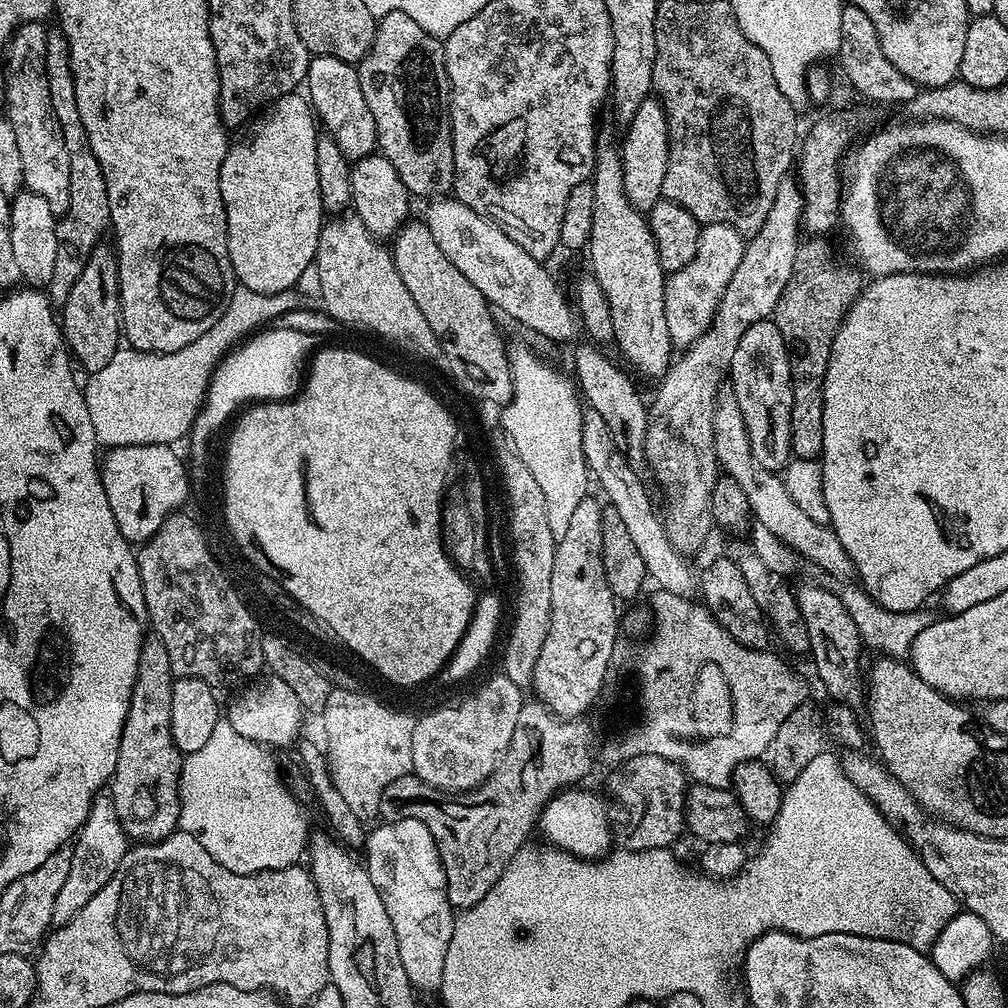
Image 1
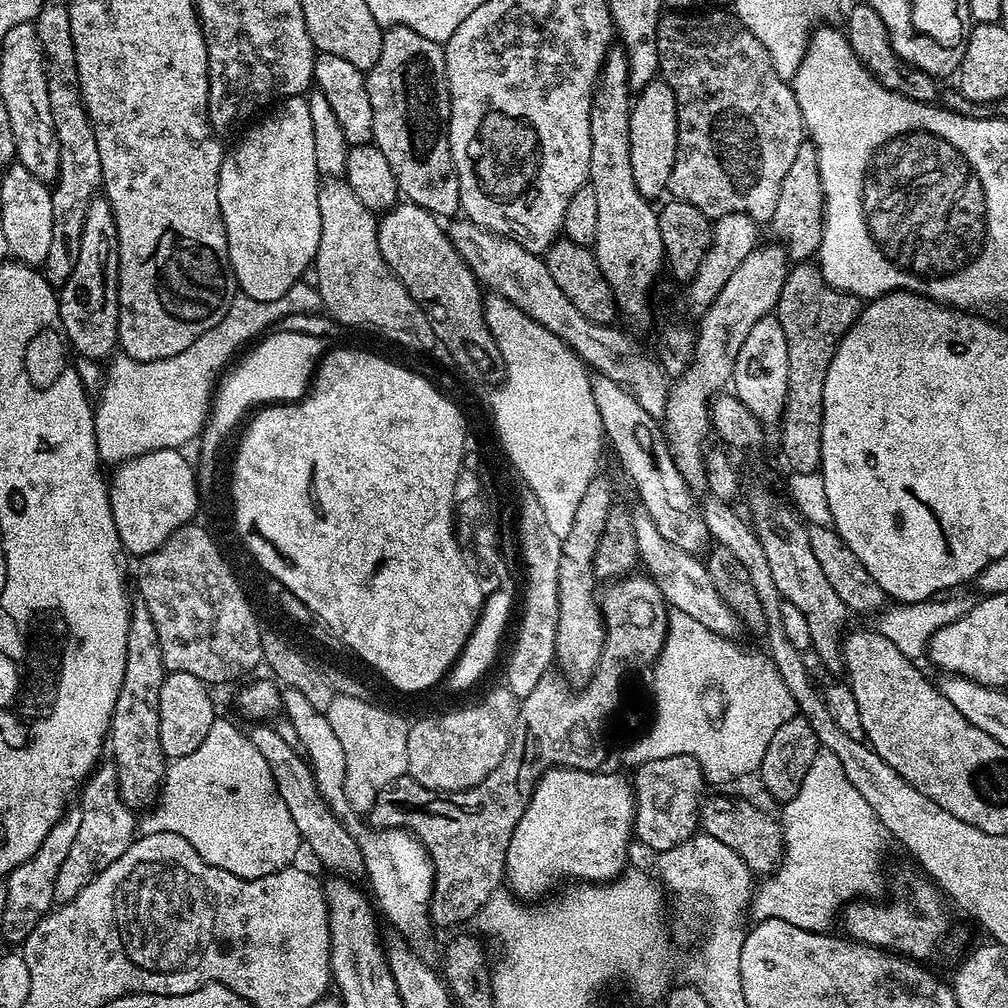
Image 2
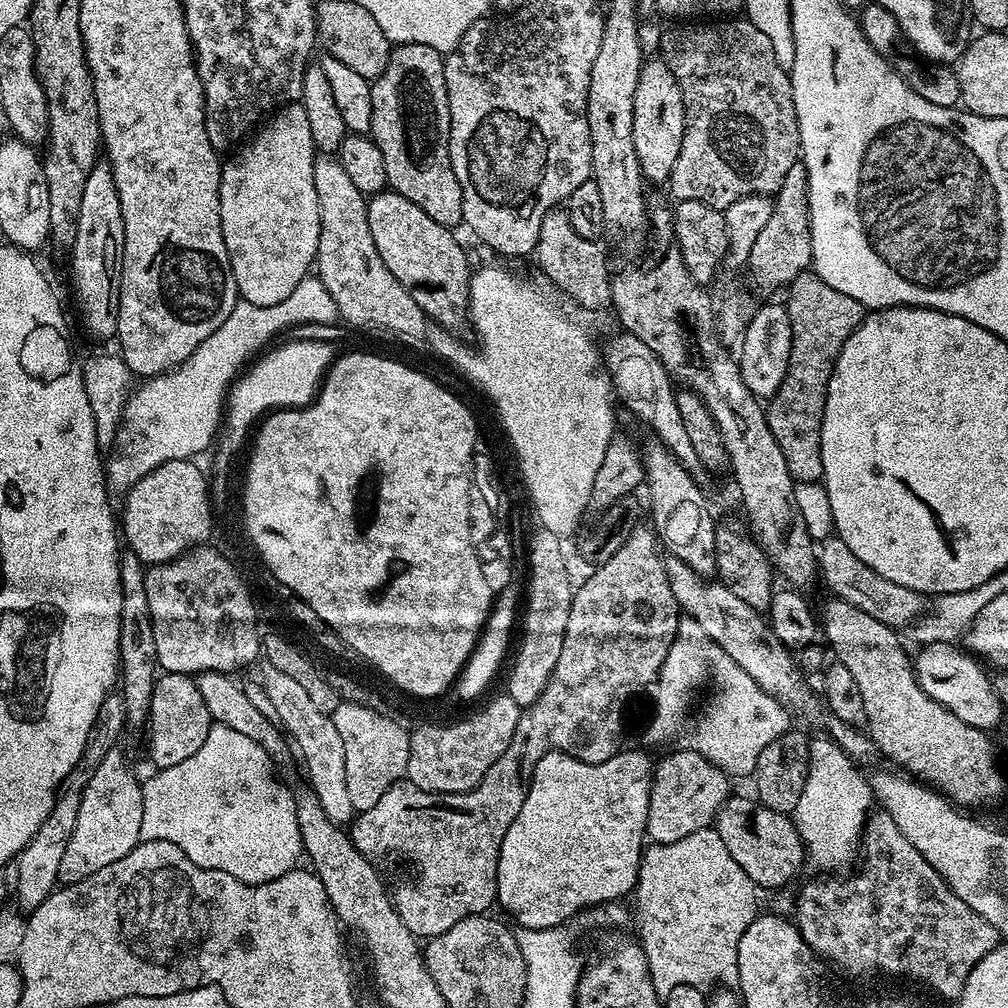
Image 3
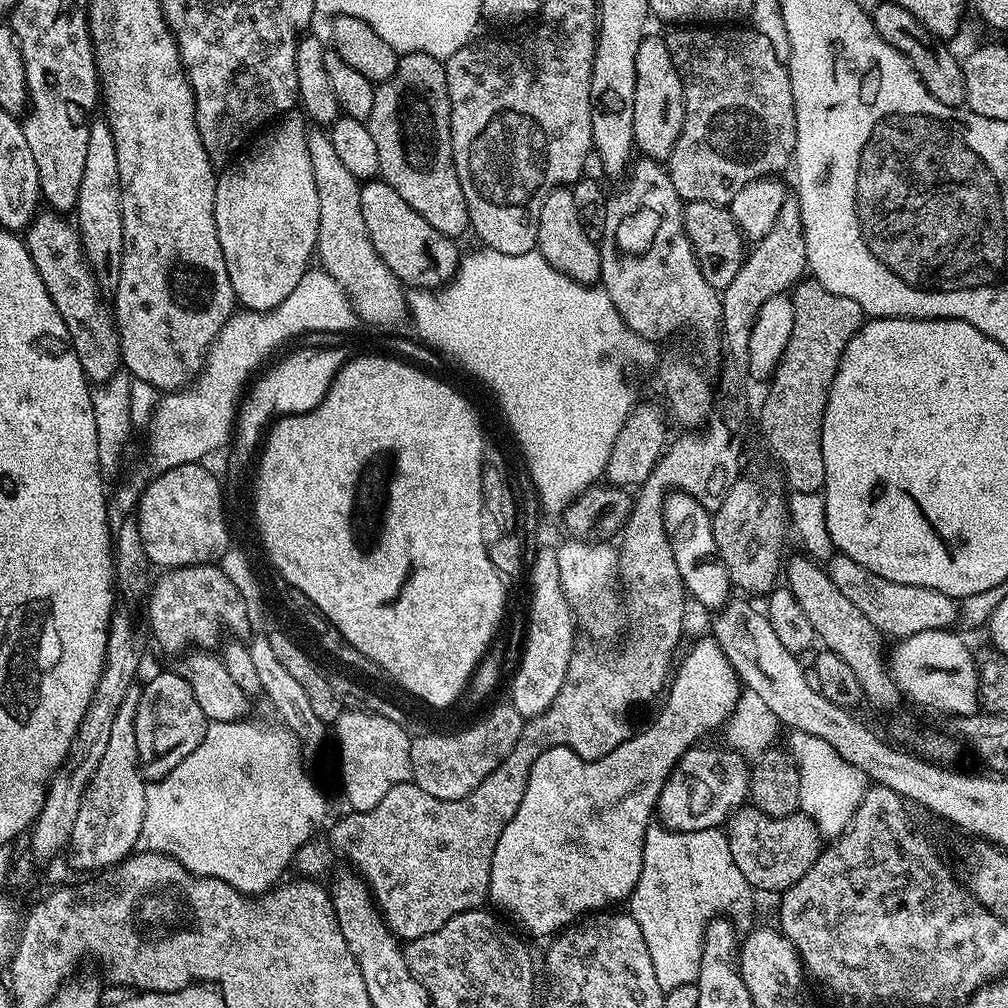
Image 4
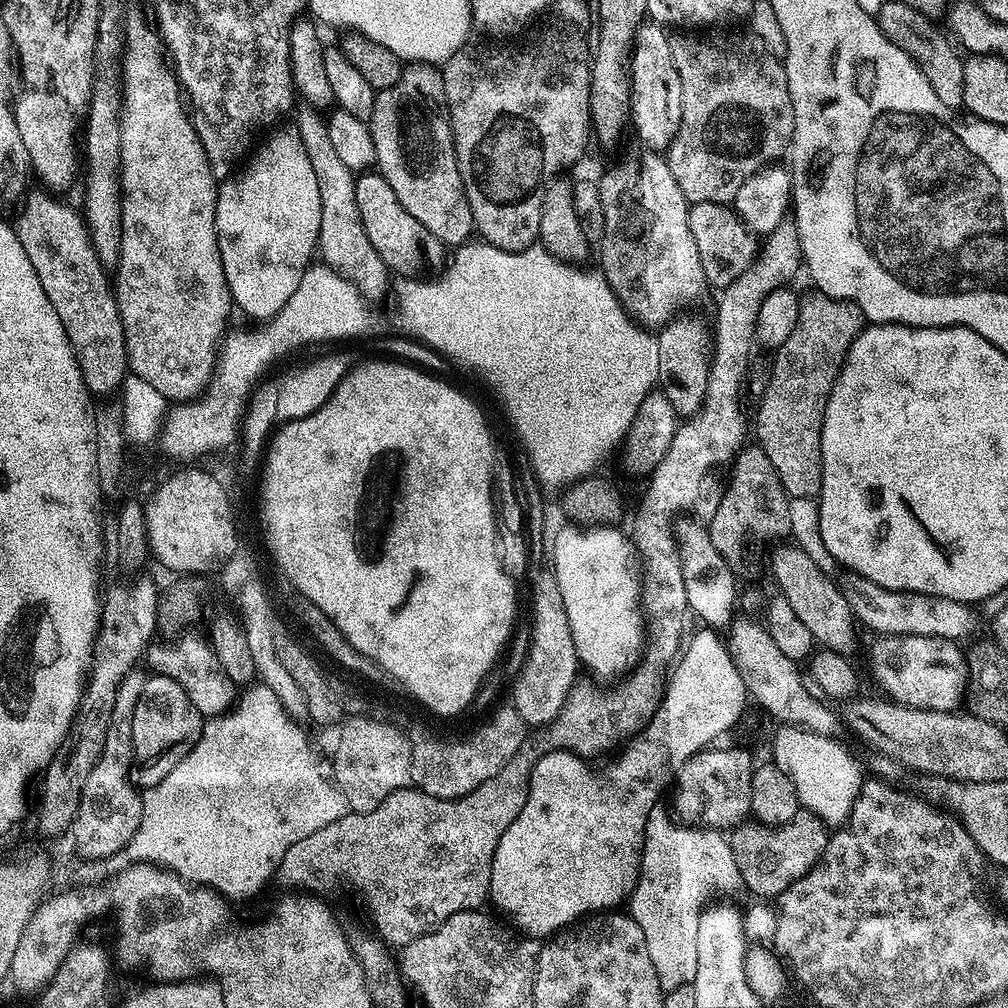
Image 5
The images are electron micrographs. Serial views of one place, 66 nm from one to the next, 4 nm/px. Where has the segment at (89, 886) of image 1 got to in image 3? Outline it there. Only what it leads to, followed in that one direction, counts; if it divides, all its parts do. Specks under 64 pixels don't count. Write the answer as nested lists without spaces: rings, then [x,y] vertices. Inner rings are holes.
[[[111,748],[106,758],[98,762],[98,770],[94,770],[90,782],[86,782],[86,790],[78,806],[78,822],[74,822],[74,834],[70,834],[70,842],[66,842],[66,850],[58,866],[61,885],[77,884],[98,874],[98,870],[110,866],[110,862],[126,858],[126,854],[141,843],[144,789],[141,781],[136,781],[136,772],[122,748]]]

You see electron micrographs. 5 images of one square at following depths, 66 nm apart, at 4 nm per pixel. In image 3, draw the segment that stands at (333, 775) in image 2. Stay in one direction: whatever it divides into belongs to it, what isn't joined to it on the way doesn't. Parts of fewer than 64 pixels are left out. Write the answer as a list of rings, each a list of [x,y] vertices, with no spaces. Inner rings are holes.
[[[265,663],[263,667],[262,683],[266,690],[266,698],[270,698],[275,711],[279,713],[281,729],[290,737],[295,751],[297,748],[304,755],[304,768],[308,771],[309,780],[307,783],[311,787],[312,793],[316,795],[318,802],[322,802],[322,810],[326,810],[326,814],[335,824],[351,825],[354,819],[354,811],[345,799],[347,794],[344,785],[344,775],[346,774],[345,747],[331,715],[316,709],[313,700],[306,695],[306,690],[302,690],[302,685],[294,682],[294,678],[282,674],[282,670],[278,670],[270,663]]]

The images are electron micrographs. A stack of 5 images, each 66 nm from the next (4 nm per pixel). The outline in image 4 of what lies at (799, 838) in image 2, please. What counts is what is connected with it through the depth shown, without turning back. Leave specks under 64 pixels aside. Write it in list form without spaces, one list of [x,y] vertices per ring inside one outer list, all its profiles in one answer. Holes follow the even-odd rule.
[[[792,732],[789,737],[787,747],[800,772],[799,811],[811,818],[821,837],[835,838],[844,835],[862,802],[864,791],[870,786],[868,777],[862,770],[850,766],[850,762],[846,762],[846,758],[842,758],[842,754],[838,754],[838,750],[830,746],[830,742],[814,738],[805,732]]]

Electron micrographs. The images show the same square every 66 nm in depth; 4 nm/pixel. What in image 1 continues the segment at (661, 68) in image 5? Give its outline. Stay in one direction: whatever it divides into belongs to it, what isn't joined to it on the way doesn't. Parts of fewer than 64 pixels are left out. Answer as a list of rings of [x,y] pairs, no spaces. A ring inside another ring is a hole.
[[[659,99],[642,102],[633,120],[626,126],[624,144],[619,145],[622,158],[622,184],[626,196],[639,212],[647,214],[664,195],[662,182],[666,182],[668,169],[668,119]]]

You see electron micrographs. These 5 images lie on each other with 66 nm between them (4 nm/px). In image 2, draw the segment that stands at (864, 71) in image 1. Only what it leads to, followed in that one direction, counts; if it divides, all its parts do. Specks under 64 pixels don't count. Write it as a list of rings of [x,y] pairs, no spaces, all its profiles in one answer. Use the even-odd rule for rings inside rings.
[[[856,2],[856,5],[848,12],[848,21],[842,24],[842,31],[848,37],[856,57],[863,62],[868,73],[882,86],[886,86],[911,100],[920,100],[924,104],[933,103],[937,99],[935,97],[937,77],[912,67],[896,53],[890,42],[890,34],[886,30],[886,22],[882,22],[882,18],[874,10],[874,6],[866,6],[863,2]]]

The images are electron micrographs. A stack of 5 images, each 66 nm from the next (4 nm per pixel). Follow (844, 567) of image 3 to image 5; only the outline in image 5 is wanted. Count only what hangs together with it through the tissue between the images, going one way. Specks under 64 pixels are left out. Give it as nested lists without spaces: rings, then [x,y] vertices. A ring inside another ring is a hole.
[[[848,574],[845,577],[845,580],[842,580],[842,591],[848,599],[848,605],[852,607],[853,617],[861,625],[864,623],[872,634],[925,636],[926,638],[946,638],[964,642],[964,639],[976,628],[977,609],[971,604],[963,604],[957,600],[930,594],[886,590],[855,574]]]

